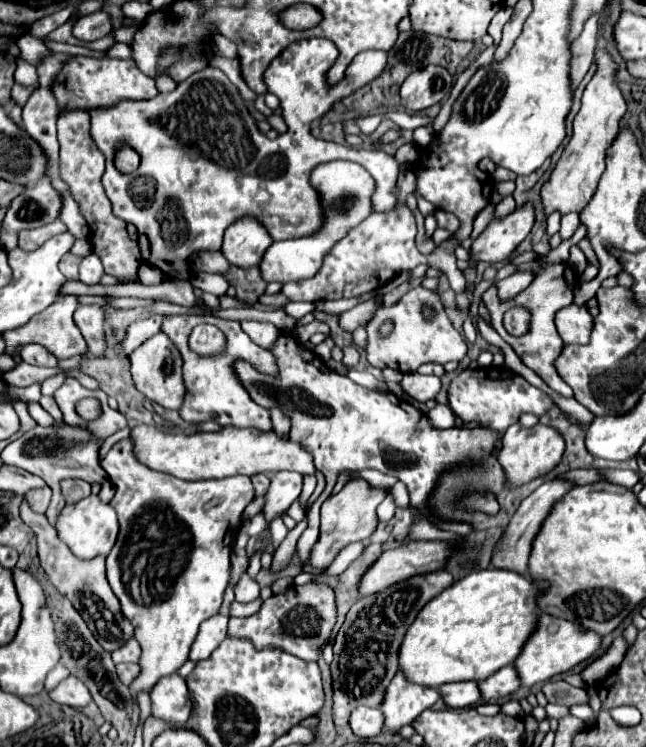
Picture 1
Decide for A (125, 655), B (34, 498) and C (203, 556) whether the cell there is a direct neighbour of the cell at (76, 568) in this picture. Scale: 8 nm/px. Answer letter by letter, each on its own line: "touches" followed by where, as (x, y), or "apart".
A: touches (122, 645)
B: touches (31, 508)
C: touches (117, 598)

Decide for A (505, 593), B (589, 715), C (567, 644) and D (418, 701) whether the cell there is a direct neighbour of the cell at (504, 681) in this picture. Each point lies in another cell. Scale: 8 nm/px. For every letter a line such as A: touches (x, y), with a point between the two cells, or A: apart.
A: touches (495, 672)
B: apart
C: touches (516, 674)
D: apart

